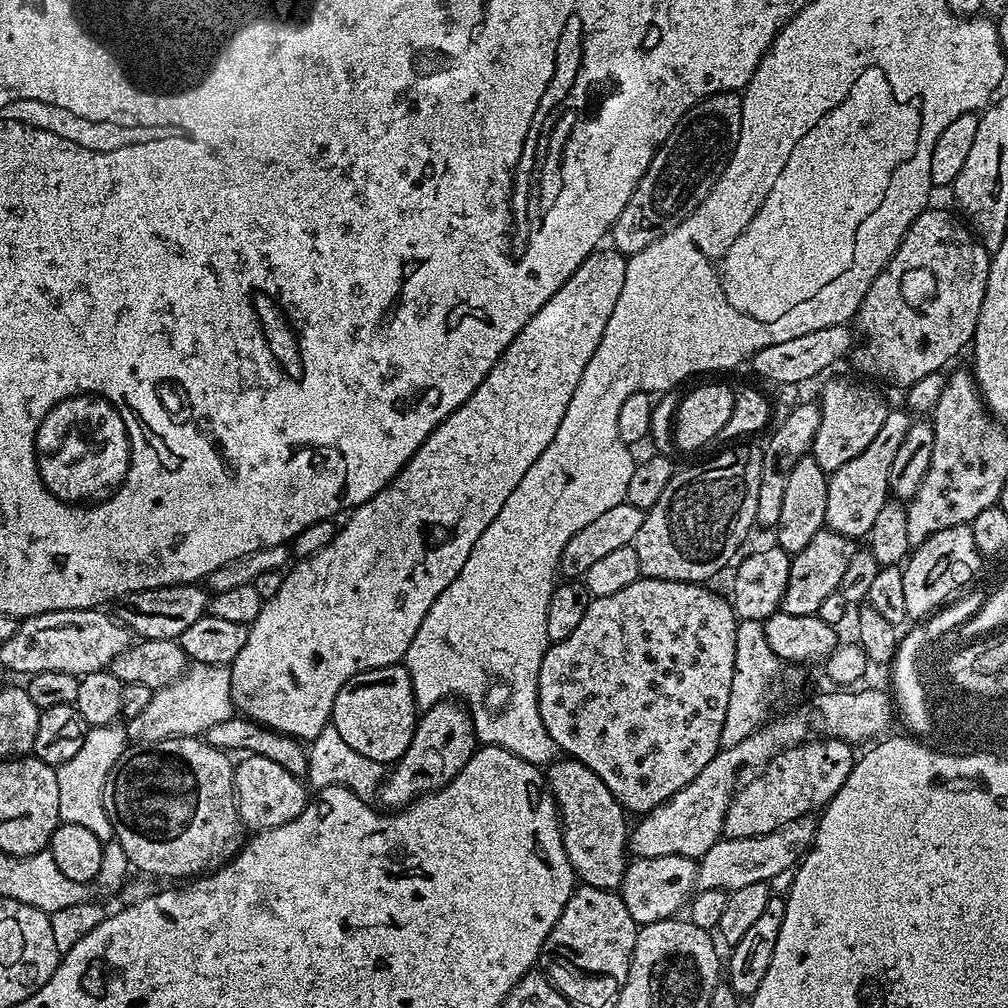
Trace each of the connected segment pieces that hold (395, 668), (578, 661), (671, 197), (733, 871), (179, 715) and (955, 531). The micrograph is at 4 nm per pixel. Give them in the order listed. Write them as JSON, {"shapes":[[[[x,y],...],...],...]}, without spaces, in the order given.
{"shapes":[[[[399,663],[382,666],[378,670],[366,670],[344,683],[342,690],[338,690],[338,698],[334,698],[330,724],[337,728],[343,741],[351,749],[358,751],[363,757],[372,758],[385,766],[391,766],[406,754],[410,746],[410,738],[414,738],[417,719],[418,709],[410,674],[405,670],[403,663]]],[[[641,578],[630,582],[614,594],[597,596],[589,599],[588,609],[578,622],[578,626],[570,634],[570,638],[549,643],[544,652],[542,666],[538,674],[538,710],[542,714],[542,726],[546,726],[546,734],[554,738],[557,749],[571,759],[582,762],[606,782],[606,790],[614,794],[614,798],[629,813],[647,814],[662,802],[669,800],[682,786],[694,782],[698,774],[702,774],[706,762],[710,762],[720,751],[722,738],[722,722],[726,722],[726,706],[730,702],[730,682],[734,682],[734,638],[738,617],[731,603],[724,600],[716,592],[711,592],[703,583],[674,582]]],[[[715,92],[699,100],[670,130],[666,142],[654,154],[646,174],[638,182],[630,202],[622,206],[622,214],[610,229],[611,247],[626,258],[646,250],[664,233],[678,226],[710,194],[722,170],[738,146],[742,130],[742,99],[734,92]]],[[[815,815],[803,816],[794,822],[786,822],[776,832],[754,838],[722,838],[706,850],[706,854],[698,857],[696,865],[696,888],[699,890],[722,890],[730,893],[742,890],[742,886],[750,886],[754,882],[768,884],[782,870],[795,869],[803,855],[812,846],[816,837]]],[[[193,663],[176,681],[155,689],[149,705],[142,710],[142,714],[127,721],[126,727],[129,741],[133,745],[143,746],[175,736],[203,737],[210,726],[218,726],[218,722],[226,722],[232,715],[229,669],[222,664]]],[[[967,524],[950,526],[950,530],[938,530],[911,549],[902,564],[902,587],[906,593],[906,617],[916,622],[932,616],[957,594],[963,593],[975,578],[982,557],[974,546],[974,534]]]]}

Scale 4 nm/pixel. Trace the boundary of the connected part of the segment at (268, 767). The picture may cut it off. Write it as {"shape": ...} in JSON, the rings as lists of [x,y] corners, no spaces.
{"shape":[[[248,754],[241,760],[244,761],[241,764],[237,763],[232,770],[236,813],[240,815],[241,825],[245,829],[252,828],[253,833],[258,833],[278,826],[286,826],[286,822],[294,822],[294,818],[302,814],[310,799],[305,781],[301,777],[290,774],[290,770],[278,766],[278,762],[274,762],[271,758]]]}

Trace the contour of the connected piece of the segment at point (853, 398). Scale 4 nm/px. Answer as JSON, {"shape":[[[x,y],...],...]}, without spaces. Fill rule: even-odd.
{"shape":[[[828,380],[818,397],[820,405],[820,421],[818,432],[812,440],[810,455],[829,474],[837,472],[850,458],[858,458],[870,442],[874,442],[878,430],[882,430],[882,422],[886,422],[890,405],[872,388],[864,384],[848,384],[844,380]]]}

